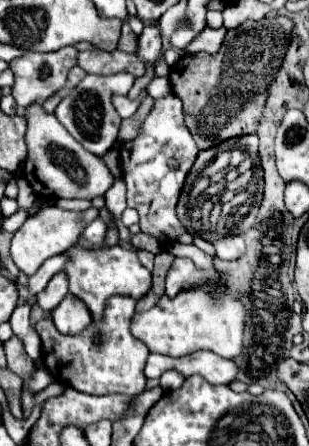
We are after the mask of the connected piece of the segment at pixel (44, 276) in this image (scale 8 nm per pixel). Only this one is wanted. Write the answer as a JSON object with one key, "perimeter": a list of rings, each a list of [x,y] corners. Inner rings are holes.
{"perimeter":[[[62,253],[62,255],[58,255],[58,257],[50,257],[48,261],[44,261],[44,265],[30,277],[30,281],[28,281],[28,291],[30,291],[30,295],[38,295],[46,285],[48,285],[48,281],[58,273],[58,271],[62,271],[62,267],[64,267],[64,263],[68,261],[68,255],[66,253]]]}

